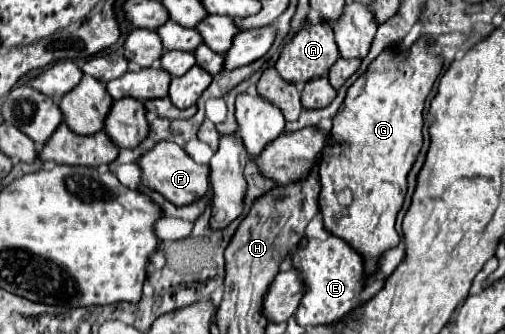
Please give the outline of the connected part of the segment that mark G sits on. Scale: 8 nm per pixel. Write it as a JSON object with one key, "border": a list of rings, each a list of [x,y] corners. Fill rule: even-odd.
{"border":[[[417,40],[411,48],[411,54],[403,60],[397,58],[395,52],[387,50],[375,62],[371,62],[365,74],[361,74],[351,84],[343,102],[345,108],[333,118],[329,144],[325,146],[319,162],[319,208],[325,220],[325,228],[329,228],[329,232],[335,236],[345,238],[363,256],[365,276],[375,274],[379,268],[379,258],[401,242],[399,234],[395,234],[395,216],[405,200],[407,172],[411,170],[415,156],[423,144],[423,106],[433,88],[433,82],[441,72],[441,64],[443,60],[439,56],[427,54],[425,40]],[[345,188],[349,188],[353,194],[353,202],[349,206],[341,206],[337,202],[337,194],[341,194]]]}

